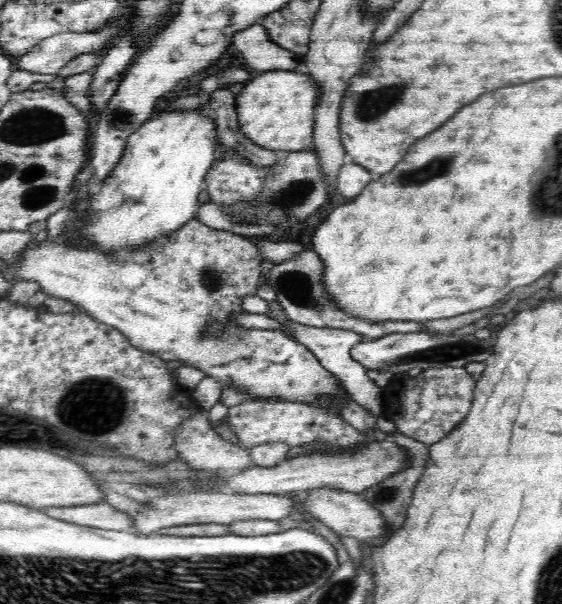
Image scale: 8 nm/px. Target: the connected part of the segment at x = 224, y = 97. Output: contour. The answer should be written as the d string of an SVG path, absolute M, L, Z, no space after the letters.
M229 84L219 86L211 93L210 108L213 110L216 122L216 132L221 146L233 148L245 160L259 166L276 165L278 151L262 148L245 136L239 126L239 112L237 112L237 94L229 89Z

